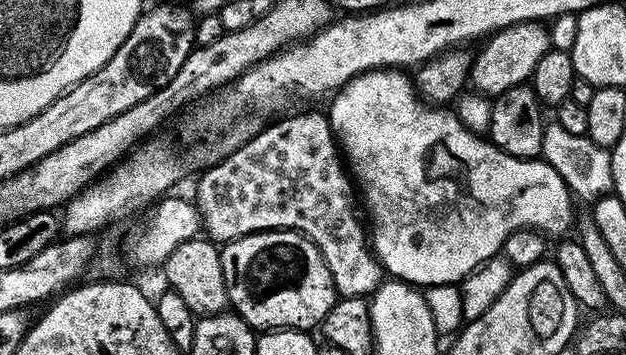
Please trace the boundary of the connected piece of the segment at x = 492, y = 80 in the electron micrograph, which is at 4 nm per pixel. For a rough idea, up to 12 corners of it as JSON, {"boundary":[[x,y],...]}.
{"boundary":[[541,21],[493,32],[468,86],[496,97],[530,82],[551,50]]}

